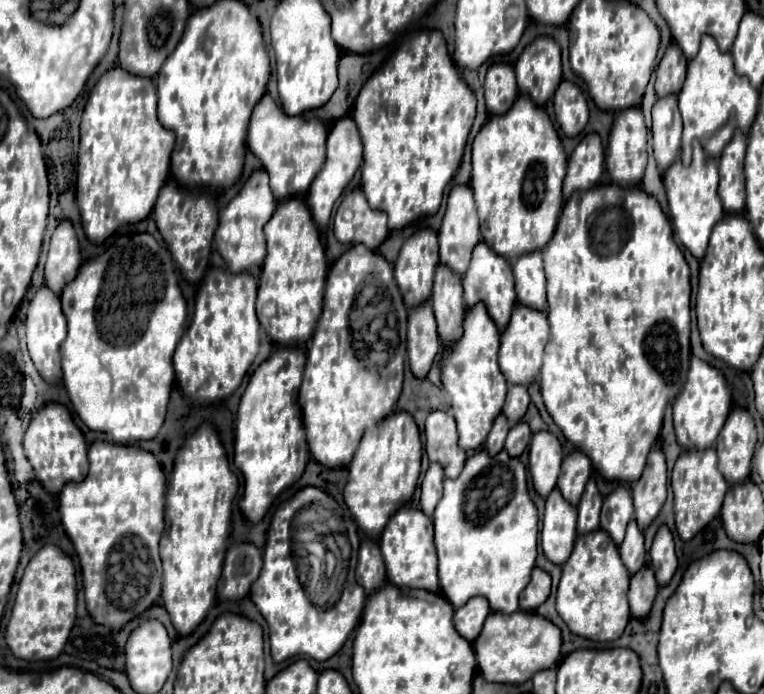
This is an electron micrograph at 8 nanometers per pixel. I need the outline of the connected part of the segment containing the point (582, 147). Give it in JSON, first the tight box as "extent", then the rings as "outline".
{"extent":[564,133,604,199],"outline":[[[588,133],[580,145],[574,149],[568,161],[568,173],[564,179],[564,199],[572,195],[572,191],[586,191],[594,187],[604,171],[604,147],[596,133]]]}

